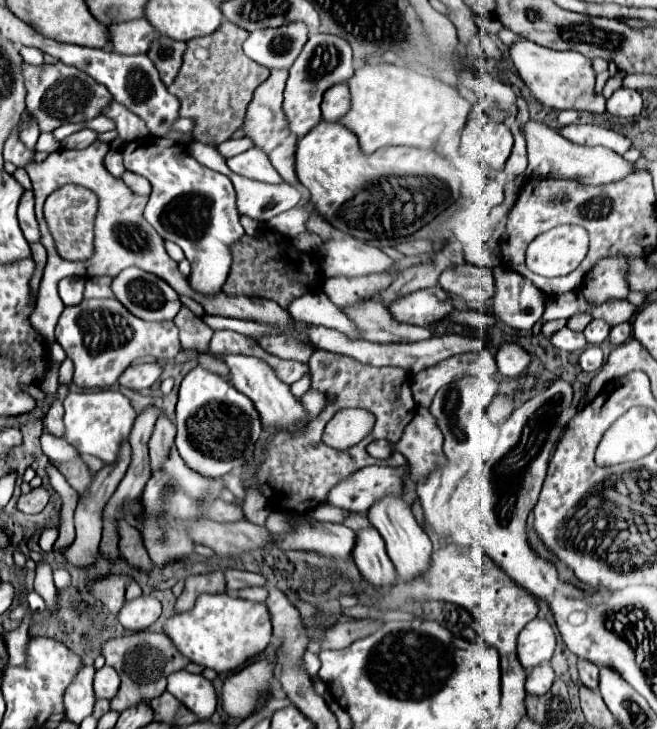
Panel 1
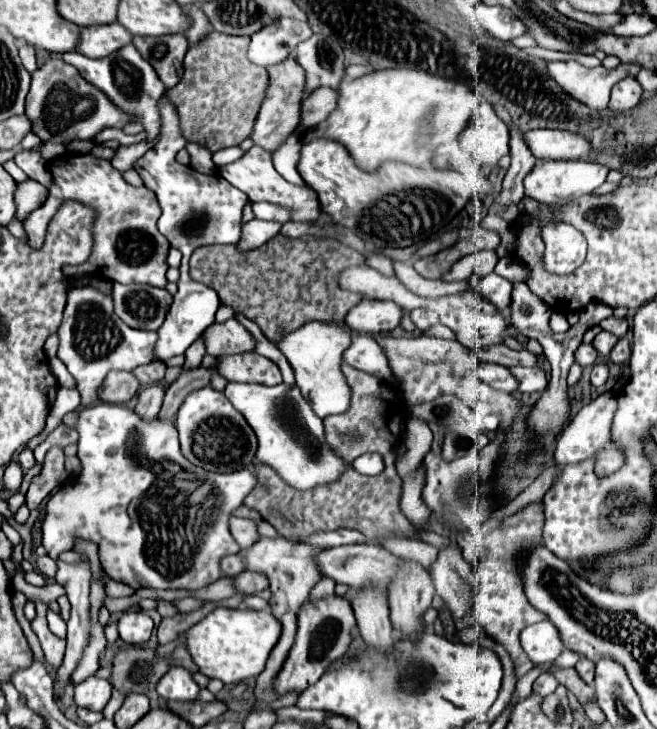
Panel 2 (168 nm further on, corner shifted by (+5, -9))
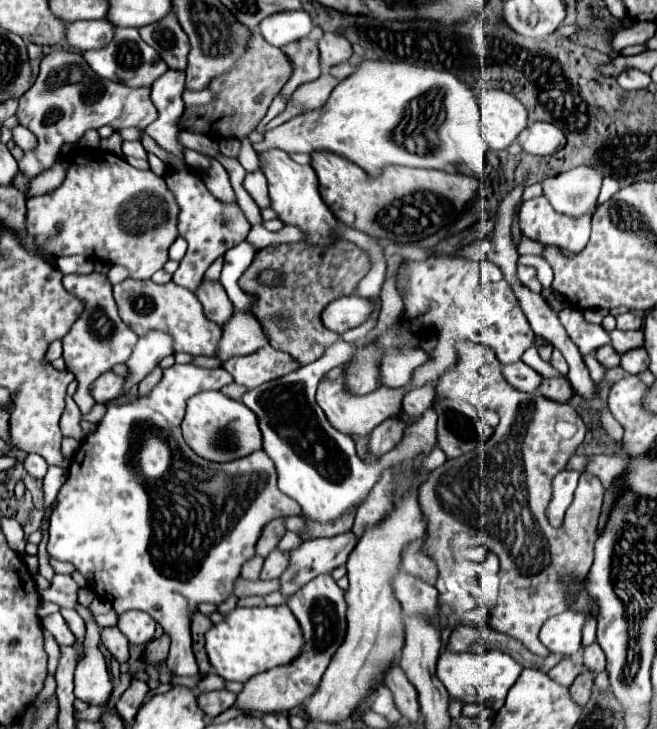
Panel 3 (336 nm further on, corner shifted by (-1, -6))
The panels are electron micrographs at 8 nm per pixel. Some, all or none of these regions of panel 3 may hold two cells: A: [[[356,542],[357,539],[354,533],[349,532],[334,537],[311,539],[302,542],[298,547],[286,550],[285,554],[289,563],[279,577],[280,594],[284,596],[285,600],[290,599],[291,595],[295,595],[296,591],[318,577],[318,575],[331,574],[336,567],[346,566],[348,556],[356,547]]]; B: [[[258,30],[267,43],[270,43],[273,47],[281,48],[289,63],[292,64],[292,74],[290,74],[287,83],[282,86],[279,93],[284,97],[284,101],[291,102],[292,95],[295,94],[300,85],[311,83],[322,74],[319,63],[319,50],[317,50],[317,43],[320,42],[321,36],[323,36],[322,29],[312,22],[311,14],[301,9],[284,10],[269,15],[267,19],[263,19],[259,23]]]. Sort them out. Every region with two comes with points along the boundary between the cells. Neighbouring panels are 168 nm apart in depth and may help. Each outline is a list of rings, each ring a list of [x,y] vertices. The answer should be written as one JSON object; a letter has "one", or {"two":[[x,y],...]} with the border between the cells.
{"A":"one","B":{"two":[[315,26],[301,38],[280,47]]}}

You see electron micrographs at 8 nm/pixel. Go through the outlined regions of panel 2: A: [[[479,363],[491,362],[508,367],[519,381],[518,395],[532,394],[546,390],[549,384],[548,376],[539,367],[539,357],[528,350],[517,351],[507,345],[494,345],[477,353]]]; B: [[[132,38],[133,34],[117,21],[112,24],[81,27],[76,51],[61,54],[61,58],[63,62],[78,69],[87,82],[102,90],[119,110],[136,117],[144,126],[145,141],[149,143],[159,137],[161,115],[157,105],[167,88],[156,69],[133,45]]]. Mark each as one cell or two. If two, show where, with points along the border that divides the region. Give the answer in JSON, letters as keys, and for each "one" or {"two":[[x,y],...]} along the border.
{"A":{"two":[[538,367],[516,365],[509,369]]},"B":{"two":[[131,43],[123,45],[104,57],[88,57],[76,51]]}}

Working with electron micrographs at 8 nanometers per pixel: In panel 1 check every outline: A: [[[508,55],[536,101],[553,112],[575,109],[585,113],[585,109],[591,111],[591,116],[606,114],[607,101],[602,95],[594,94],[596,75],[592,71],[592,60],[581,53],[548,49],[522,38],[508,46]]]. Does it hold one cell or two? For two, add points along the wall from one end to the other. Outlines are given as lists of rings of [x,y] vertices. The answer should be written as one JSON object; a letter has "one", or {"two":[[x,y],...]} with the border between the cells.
{"A":"one"}

